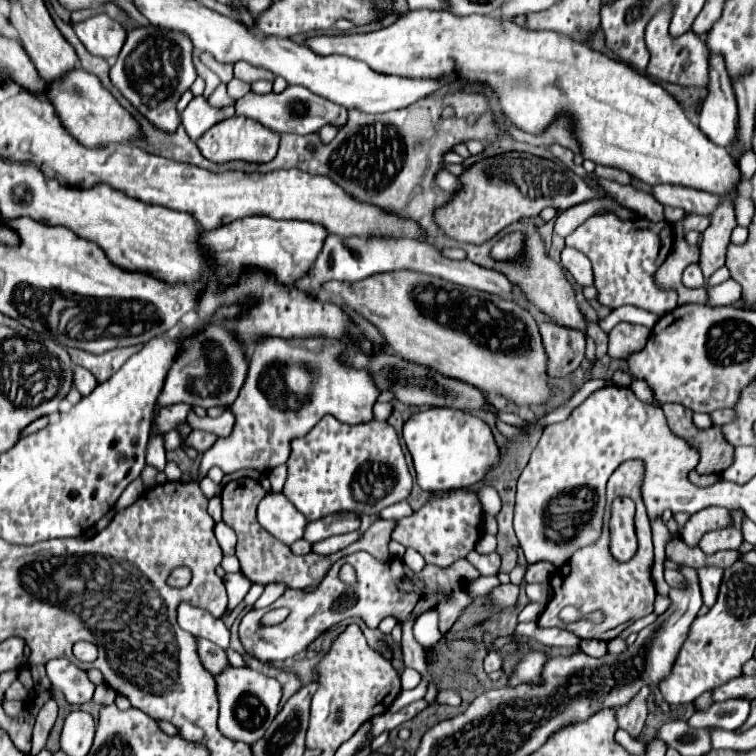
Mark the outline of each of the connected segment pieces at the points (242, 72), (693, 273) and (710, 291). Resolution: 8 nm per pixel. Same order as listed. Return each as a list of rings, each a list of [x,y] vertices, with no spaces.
[[[237,62],[235,64],[235,78],[243,80],[243,82],[255,82],[255,80],[275,80],[275,74],[269,72],[269,70],[263,70],[263,68],[255,68],[247,62]]]
[[[691,264],[691,266],[687,266],[685,268],[685,272],[683,272],[683,286],[687,286],[687,288],[701,288],[701,286],[705,286],[705,278],[703,278],[703,274],[701,274],[701,268],[699,268],[699,264]]]
[[[727,280],[719,286],[707,286],[707,306],[731,306],[739,302],[743,296],[743,288],[735,280]]]

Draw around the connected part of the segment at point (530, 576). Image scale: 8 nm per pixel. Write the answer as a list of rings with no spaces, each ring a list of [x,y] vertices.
[[[547,560],[529,564],[527,574],[525,574],[525,582],[527,584],[531,584],[531,582],[549,582],[553,572],[555,572],[555,566],[551,562],[547,562]]]

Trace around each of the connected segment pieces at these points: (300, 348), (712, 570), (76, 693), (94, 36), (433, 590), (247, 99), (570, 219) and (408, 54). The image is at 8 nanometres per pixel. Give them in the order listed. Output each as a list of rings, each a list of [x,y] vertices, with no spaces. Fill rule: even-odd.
[[[265,336],[263,340],[257,340],[251,350],[251,364],[243,392],[231,406],[237,424],[231,436],[219,438],[201,454],[199,474],[193,482],[201,482],[213,466],[231,474],[241,468],[265,472],[285,464],[291,454],[291,440],[305,436],[327,414],[343,424],[371,422],[379,390],[367,368],[341,364],[339,358],[345,352],[343,348],[343,342],[325,336]]]
[[[705,566],[705,568],[699,568],[699,570],[697,570],[703,604],[709,606],[709,608],[711,608],[711,606],[715,604],[715,600],[717,600],[721,576],[723,576],[723,570],[721,570],[721,568],[715,568],[715,566]]]
[[[65,658],[49,660],[47,676],[52,687],[63,692],[69,704],[79,705],[91,701],[96,686],[83,670],[73,666],[73,662],[67,662]]]
[[[107,14],[91,16],[83,22],[73,24],[75,34],[83,42],[83,46],[93,54],[101,58],[117,56],[119,48],[123,48],[123,40],[127,36],[127,30],[121,22],[109,18]]]
[[[357,552],[351,556],[345,556],[337,560],[329,574],[323,578],[323,582],[315,590],[293,590],[289,588],[279,600],[275,600],[271,606],[262,609],[251,610],[243,616],[239,624],[239,638],[241,644],[247,652],[257,656],[261,662],[277,662],[291,658],[299,652],[303,652],[319,634],[329,630],[331,626],[347,620],[347,618],[361,618],[369,628],[377,628],[379,622],[387,616],[393,616],[403,630],[403,642],[405,642],[405,666],[413,668],[421,674],[421,682],[417,688],[409,692],[401,692],[395,702],[391,704],[389,712],[399,712],[403,706],[421,700],[427,694],[427,688],[431,684],[441,682],[443,678],[429,668],[429,658],[435,654],[435,646],[421,646],[413,638],[413,624],[417,618],[429,610],[437,610],[439,614],[439,630],[441,634],[449,632],[457,618],[463,614],[463,610],[473,602],[471,594],[467,592],[467,584],[471,580],[477,580],[481,574],[467,562],[467,560],[457,560],[449,568],[439,568],[433,564],[427,564],[421,572],[413,572],[405,566],[403,560],[399,558],[389,558],[389,560],[377,560],[369,556],[367,552]],[[343,564],[351,564],[357,572],[357,582],[353,586],[345,584],[339,580],[339,570]],[[279,606],[287,606],[291,614],[287,616],[285,622],[275,624],[275,626],[263,626],[261,618],[272,609]]]
[[[287,86],[281,94],[269,92],[265,96],[249,92],[249,94],[245,94],[243,98],[237,100],[235,110],[237,110],[239,116],[251,118],[251,120],[267,126],[269,130],[273,130],[277,134],[289,132],[289,134],[305,136],[305,134],[311,134],[311,132],[319,132],[327,124],[333,124],[335,128],[343,128],[347,124],[347,108],[325,100],[325,98],[309,92],[303,86]]]
[[[609,198],[591,200],[589,204],[579,204],[579,206],[575,206],[575,208],[569,208],[569,210],[565,210],[565,212],[561,212],[561,214],[557,216],[557,220],[555,220],[555,232],[557,232],[559,236],[563,236],[563,238],[569,236],[569,234],[581,224],[583,218],[589,218],[589,216],[595,214],[599,208],[611,208],[611,210],[613,210],[615,214],[619,214],[621,218],[631,218],[631,216],[633,216],[631,210],[619,206],[617,202],[613,202],[613,200],[609,200]]]
[[[415,10],[415,12],[407,12],[403,16],[397,18],[397,22],[393,22],[391,26],[385,26],[381,30],[375,30],[375,32],[367,32],[367,34],[339,34],[339,36],[311,36],[305,40],[305,46],[319,54],[319,56],[329,56],[329,54],[343,54],[343,56],[349,56],[353,60],[361,60],[365,62],[371,70],[379,72],[379,74],[399,74],[399,76],[407,76],[407,78],[423,78],[423,76],[443,76],[443,72],[451,72],[451,68],[459,68],[459,80],[463,82],[481,82],[481,84],[487,84],[489,90],[499,98],[499,106],[501,106],[501,112],[507,120],[511,120],[517,128],[525,130],[525,132],[541,132],[543,128],[547,128],[547,124],[551,124],[551,120],[559,114],[559,112],[569,112],[575,120],[575,134],[577,134],[577,140],[581,144],[581,154],[583,158],[589,158],[593,160],[595,164],[603,164],[603,166],[611,166],[611,168],[619,168],[619,170],[625,170],[627,174],[631,174],[633,178],[649,184],[649,186],[655,186],[655,184],[677,184],[677,186],[687,186],[687,188],[695,188],[695,190],[705,190],[705,192],[711,192],[711,194],[727,194],[727,192],[733,192],[733,188],[737,188],[743,180],[739,168],[735,166],[735,160],[729,156],[729,152],[725,148],[719,148],[715,144],[709,144],[709,140],[703,136],[703,132],[699,132],[699,128],[685,116],[681,104],[667,92],[663,90],[659,84],[651,82],[649,78],[637,74],[635,70],[631,70],[629,66],[617,62],[617,60],[611,60],[607,58],[605,54],[589,48],[587,44],[583,42],[577,42],[569,36],[563,36],[563,34],[555,34],[555,32],[549,32],[549,30],[541,30],[541,32],[535,32],[535,30],[529,30],[529,28],[519,28],[517,24],[507,24],[507,28],[499,28],[499,24],[495,24],[495,18],[493,16],[455,16],[451,12],[423,12],[423,10]]]

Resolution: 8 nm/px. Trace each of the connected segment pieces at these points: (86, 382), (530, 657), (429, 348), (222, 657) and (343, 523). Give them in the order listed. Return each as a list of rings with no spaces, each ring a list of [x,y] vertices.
[[[75,368],[75,388],[77,388],[83,396],[87,396],[91,390],[95,390],[95,386],[97,386],[97,380],[95,380],[95,376],[93,376],[89,370],[85,370],[85,368]]]
[[[541,650],[537,652],[527,652],[525,656],[519,658],[513,676],[507,680],[507,686],[517,686],[517,684],[543,684],[541,672],[543,664],[549,660],[549,656]]]
[[[385,272],[357,284],[331,280],[323,288],[375,324],[387,346],[407,362],[507,396],[517,406],[541,404],[541,394],[551,394],[539,328],[533,316],[515,302],[419,272]]]
[[[199,638],[199,658],[201,658],[203,666],[205,666],[213,676],[217,676],[219,672],[227,670],[227,666],[229,666],[229,660],[227,660],[225,650],[221,650],[219,646],[215,646],[213,642],[203,640],[203,638]]]
[[[337,512],[337,514],[329,514],[325,518],[319,518],[315,522],[309,522],[303,538],[307,542],[315,544],[315,542],[321,542],[329,536],[355,532],[355,530],[359,530],[359,524],[361,524],[361,520],[355,512]]]

